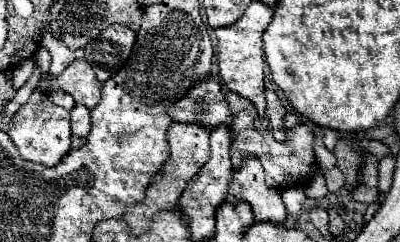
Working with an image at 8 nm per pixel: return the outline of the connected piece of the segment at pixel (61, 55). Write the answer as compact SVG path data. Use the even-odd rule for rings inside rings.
M47 27L47 33L43 35L41 45L47 47L49 53L51 53L51 57L53 57L53 61L51 61L51 75L53 75L53 77L59 77L59 75L73 63L75 55L73 55L71 49L67 49L65 45L61 45L61 41L57 43L51 35L53 35L53 33L51 33L49 27Z

